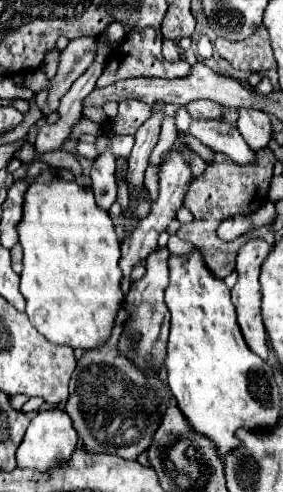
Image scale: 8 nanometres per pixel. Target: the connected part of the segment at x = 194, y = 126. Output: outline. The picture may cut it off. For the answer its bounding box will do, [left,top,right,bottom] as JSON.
[175,106,255,166]

